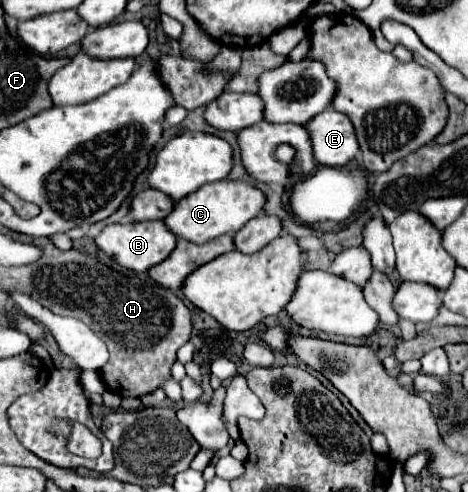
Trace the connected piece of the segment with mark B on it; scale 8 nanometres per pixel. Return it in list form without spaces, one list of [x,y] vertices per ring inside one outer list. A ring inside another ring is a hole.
[[[149,220],[149,222],[125,222],[125,224],[111,224],[107,226],[97,238],[97,246],[109,254],[117,264],[135,272],[147,272],[149,268],[161,264],[175,248],[177,238],[165,226],[163,220]]]

